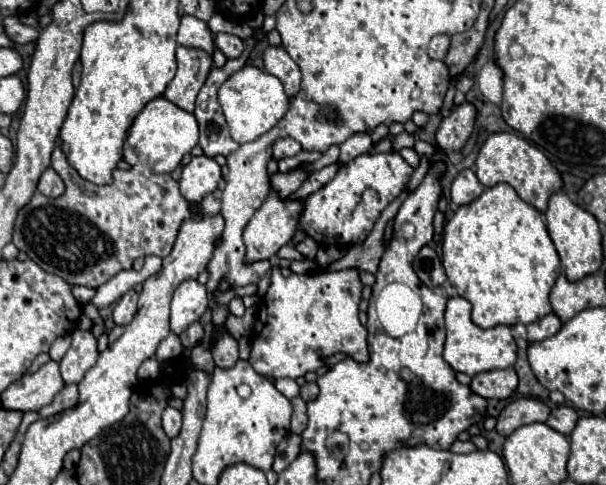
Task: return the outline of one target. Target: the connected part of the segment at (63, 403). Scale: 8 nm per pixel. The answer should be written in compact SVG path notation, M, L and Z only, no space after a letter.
M68 384L68 386L64 386L64 388L54 396L52 404L48 404L48 406L44 406L44 408L40 410L40 416L42 416L42 418L48 418L48 416L54 416L54 414L58 414L58 412L62 412L62 410L68 410L68 408L72 408L72 406L76 406L76 404L78 404L78 386L76 386L76 384Z

